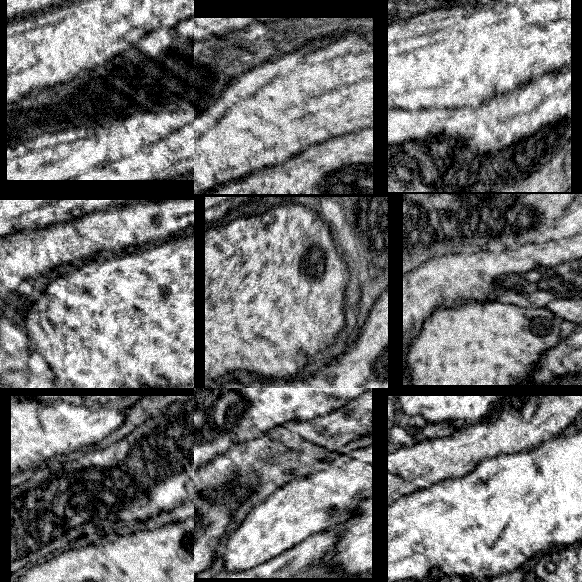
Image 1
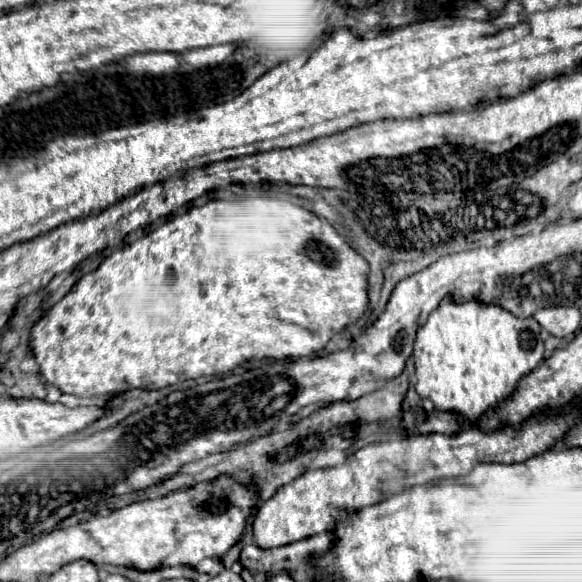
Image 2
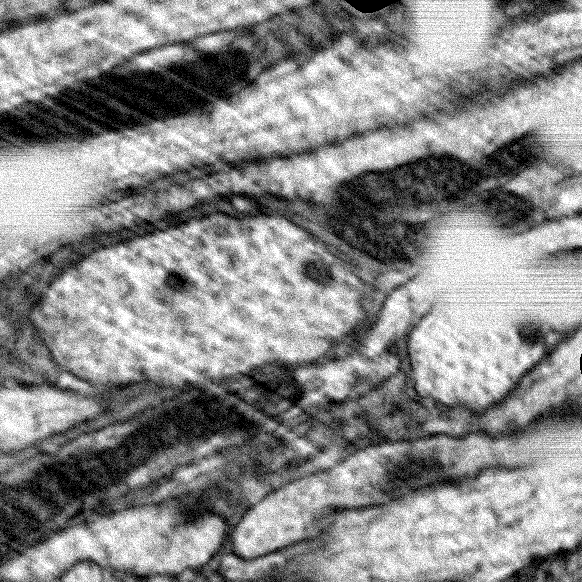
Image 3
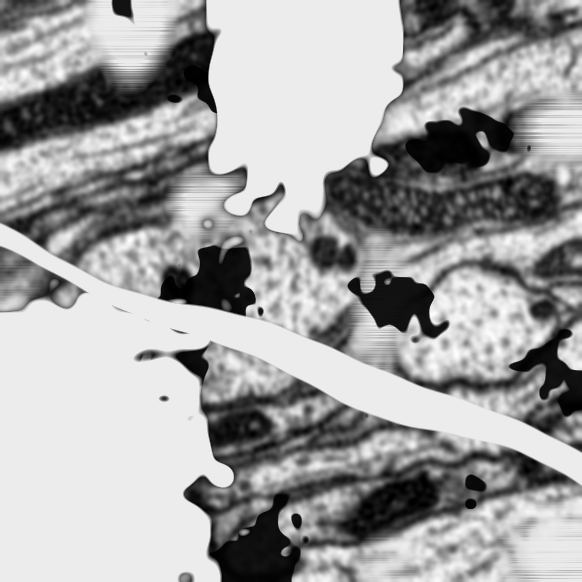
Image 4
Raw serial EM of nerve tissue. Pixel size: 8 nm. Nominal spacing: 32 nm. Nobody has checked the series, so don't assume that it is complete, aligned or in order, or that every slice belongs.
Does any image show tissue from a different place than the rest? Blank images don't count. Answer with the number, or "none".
none

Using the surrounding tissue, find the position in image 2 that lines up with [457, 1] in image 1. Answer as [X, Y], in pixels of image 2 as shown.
[447, 11]

